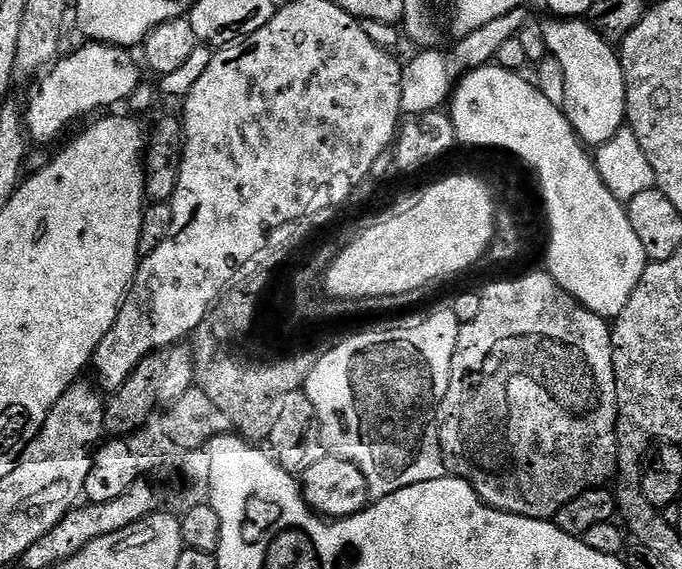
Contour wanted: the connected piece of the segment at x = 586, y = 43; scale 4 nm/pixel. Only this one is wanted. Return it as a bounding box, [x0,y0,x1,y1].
[542,18,628,146]

